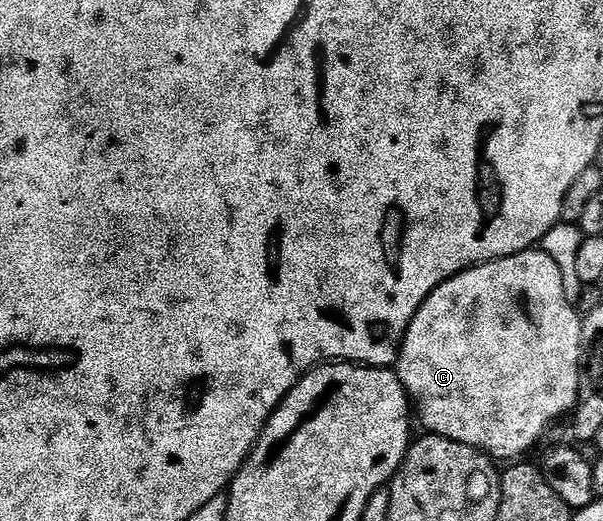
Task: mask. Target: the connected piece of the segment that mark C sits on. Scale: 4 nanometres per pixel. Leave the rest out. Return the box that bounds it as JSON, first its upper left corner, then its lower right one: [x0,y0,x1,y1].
[397,250,583,462]

